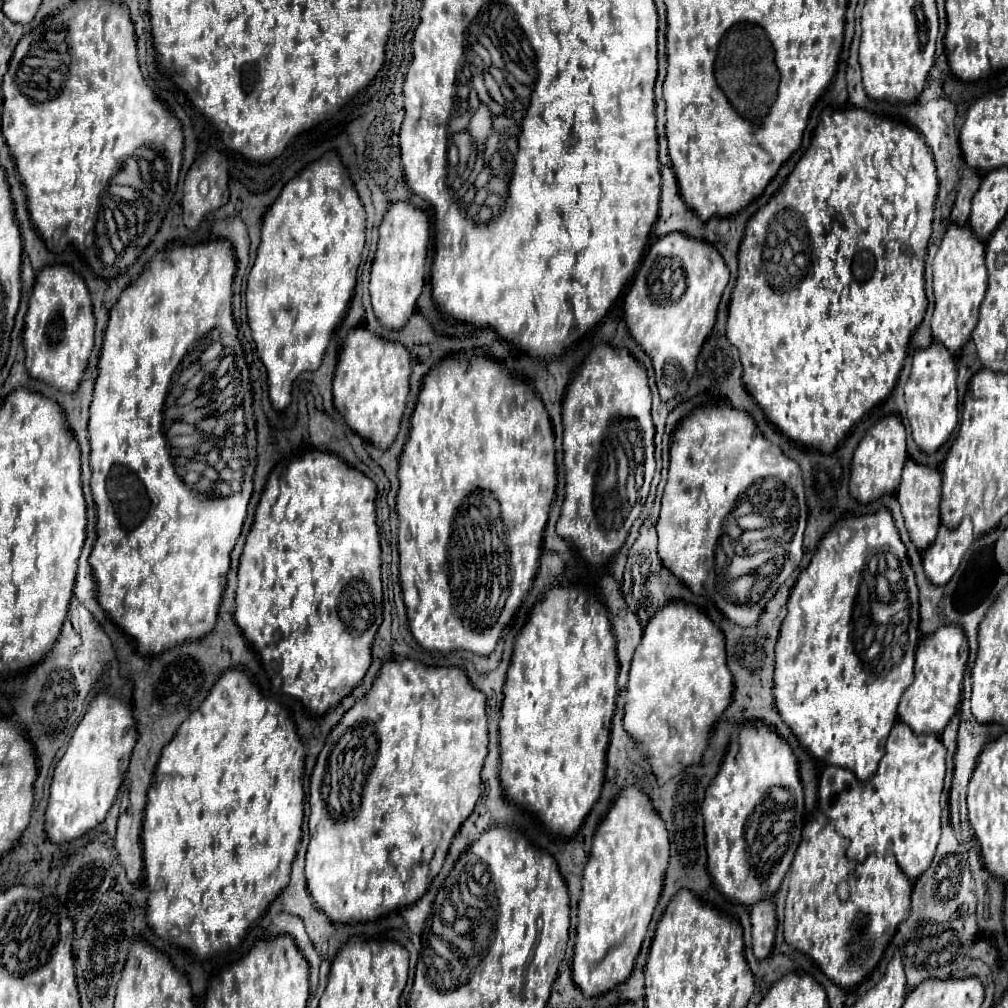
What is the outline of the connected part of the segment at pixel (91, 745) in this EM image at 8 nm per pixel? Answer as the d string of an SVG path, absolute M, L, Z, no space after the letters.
M98 693L54 769L46 807L46 833L52 843L70 843L104 821L122 785L136 737L136 721L130 705L108 693Z

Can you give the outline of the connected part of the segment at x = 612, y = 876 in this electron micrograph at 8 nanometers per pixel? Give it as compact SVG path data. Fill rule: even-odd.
M638 787L624 789L596 829L592 853L582 873L572 979L588 997L608 993L630 977L662 893L666 867L668 831L664 821Z

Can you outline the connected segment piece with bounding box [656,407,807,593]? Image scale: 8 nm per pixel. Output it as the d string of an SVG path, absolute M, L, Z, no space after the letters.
M718 407L718 409L694 409L678 427L678 431L674 433L674 439L672 439L672 447L670 447L670 471L668 471L668 481L666 481L666 487L664 487L664 495L662 495L662 511L660 511L660 517L658 517L658 525L656 525L656 531L658 531L658 543L660 543L660 559L664 563L664 567L678 579L682 581L686 587L690 587L692 591L700 591L700 593L710 593L710 577L714 577L714 545L718 541L714 541L714 537L718 537L718 529L722 529L722 523L724 519L730 515L730 511L734 509L738 497L750 487L754 485L755 482L759 483L766 478L774 478L778 483L784 483L788 485L793 491L794 495L798 497L800 501L799 508L807 509L806 498L805 498L805 489L802 479L802 473L800 471L799 465L787 457L778 447L774 447L772 451L772 445L770 441L766 439L760 439L760 433L758 433L758 427L756 423L752 421L752 417L744 411L736 411L736 409L730 409L730 407Z

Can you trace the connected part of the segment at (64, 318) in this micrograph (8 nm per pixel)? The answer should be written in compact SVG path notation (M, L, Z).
M48 265L44 267L34 283L30 305L26 313L26 325L24 325L24 349L26 349L26 369L32 379L44 381L52 387L56 387L62 393L76 393L82 375L88 365L88 357L94 345L94 315L92 315L92 301L90 293L78 273L72 271L72 267L66 265Z

